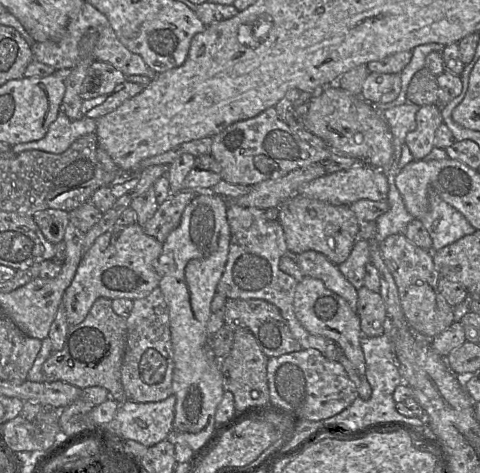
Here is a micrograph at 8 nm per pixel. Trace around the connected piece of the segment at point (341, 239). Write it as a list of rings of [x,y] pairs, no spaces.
[[[295,194],[279,206],[278,221],[283,228],[289,254],[316,251],[337,266],[346,261],[359,240],[360,221],[348,205],[334,205]]]

